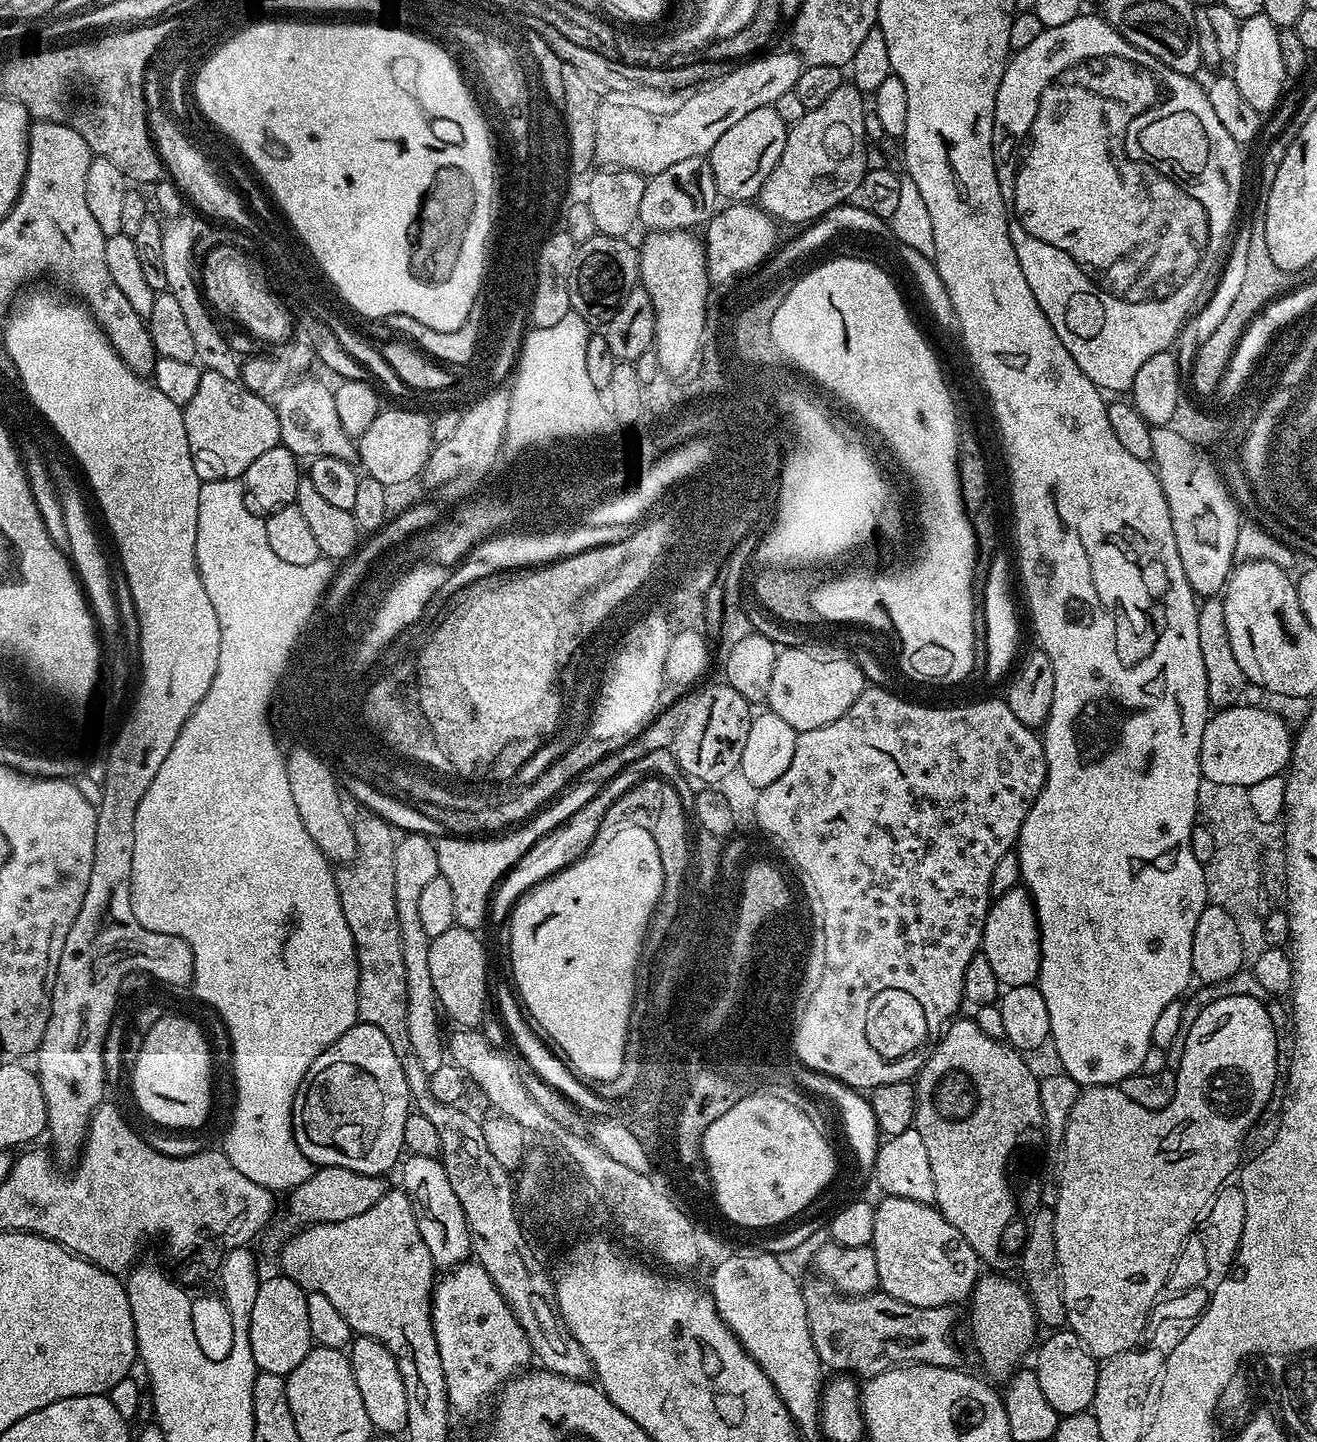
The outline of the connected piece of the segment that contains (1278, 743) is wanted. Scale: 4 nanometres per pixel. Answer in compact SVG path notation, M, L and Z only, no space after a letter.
M1237 702L1209 715L1200 751L1200 775L1203 779L1249 789L1262 782L1262 778L1279 776L1289 767L1294 743L1293 733L1288 733L1290 724L1279 712L1244 703Z

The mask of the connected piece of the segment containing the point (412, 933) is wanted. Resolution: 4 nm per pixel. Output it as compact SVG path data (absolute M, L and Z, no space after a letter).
M410 832L403 835L395 850L395 914L399 924L402 960L406 967L407 988L407 1038L421 1071L431 1075L446 1063L446 1042L440 1032L440 1007L431 981L429 946L431 937L424 930L418 915L418 903L422 889L439 875L435 843L425 833Z

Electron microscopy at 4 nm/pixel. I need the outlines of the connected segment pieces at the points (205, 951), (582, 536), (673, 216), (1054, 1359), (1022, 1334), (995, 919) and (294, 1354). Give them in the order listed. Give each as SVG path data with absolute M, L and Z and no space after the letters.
M205 480L198 490L198 530L196 531L196 569L200 571L202 586L206 586L206 594L210 594L210 602L214 606L214 614L218 614L220 627L220 649L218 650L218 670L214 680L210 682L210 690L198 702L198 706L188 716L182 726L174 746L170 746L170 754L166 754L166 762L158 766L158 774L154 774L154 782L150 782L150 790L138 802L134 814L134 846L130 865L130 895L134 918L148 932L168 934L182 939L192 951L192 983L190 991L204 1004L209 1004L220 1015L222 1023L228 1027L228 1036L232 1039L232 1076L236 1079L236 1109L232 1112L232 1125L224 1136L222 1151L230 1158L234 1170L246 1174L250 1182L258 1182L258 1186L266 1186L274 1194L291 1193L292 1189L302 1186L306 1178L310 1178L314 1165L296 1144L292 1133L292 1103L296 1091L306 1078L310 1066L329 1046L338 1042L346 1030L350 1030L358 1022L358 982L360 967L356 961L356 943L350 934L350 926L346 922L346 914L342 914L342 902L338 898L338 886L333 865L324 857L322 850L314 846L314 838L306 834L306 826L302 826L302 818L298 818L298 806L294 806L294 798L290 795L290 780L286 778L285 755L275 755L270 748L264 733L265 703L272 693L274 682L278 682L277 673L283 663L285 643L291 632L291 625L301 621L310 608L322 600L334 575L334 564L331 560L318 559L310 562L310 566L290 566L290 562L282 562L274 550L270 550L270 542L266 538L264 520L255 516L244 504L244 486L240 480Z
M611 524L599 528L588 528L585 531L572 532L567 535L551 535L539 537L523 537L520 533L498 534L485 542L479 542L463 562L451 571L451 580L456 590L462 590L468 580L476 578L484 567L482 562L492 562L502 570L519 570L524 567L537 567L552 563L555 560L573 556L576 553L585 552L588 549L597 548L600 545L612 544L614 541L625 540L632 534L631 526L626 524Z
M695 156L676 162L661 174L649 177L637 201L637 219L650 232L677 232L695 229L715 215L720 195L714 182L713 168L707 157Z
M1056 1330L1048 1334L1044 1345L1039 1345L1039 1350L1034 1371L1038 1386L1042 1386L1042 1394L1046 1394L1046 1402L1050 1402L1050 1406L1054 1406L1061 1416L1089 1411L1098 1382L1097 1357L1084 1347L1084 1343L1071 1330Z
M981 1275L972 1290L970 1306L970 1336L981 1364L992 1374L1007 1377L1022 1361L1036 1341L1038 1321L1028 1294L1023 1287L1008 1278Z
M1017 886L991 901L984 923L982 955L990 962L1001 985L1013 988L1037 983L1040 975L1040 927L1036 924L1036 908L1032 904L1032 894L1027 888Z
M283 1274L269 1280L261 1279L256 1285L256 1297L250 1310L248 1337L257 1369L270 1374L288 1377L298 1362L306 1358L314 1345L310 1334L310 1317L306 1315L308 1293Z

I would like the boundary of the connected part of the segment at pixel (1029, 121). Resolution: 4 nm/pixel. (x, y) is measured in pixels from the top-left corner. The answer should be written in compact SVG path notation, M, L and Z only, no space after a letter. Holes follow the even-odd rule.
M1081 14L1075 16L1070 22L1066 22L1066 26L1044 29L1042 34L1038 34L1038 38L1034 38L1034 42L1030 42L1030 46L1026 46L1026 50L1015 53L1009 59L1008 68L1004 71L1004 77L998 86L998 98L994 110L992 149L994 150L994 162L998 174L998 186L1002 190L1002 198L1008 211L1008 229L1014 242L1014 250L1018 254L1018 266L1022 266L1022 274L1026 274L1026 282L1030 285L1030 290L1034 290L1034 298L1038 302L1038 306L1042 306L1042 314L1046 314L1050 326L1054 326L1058 338L1062 338L1062 346L1066 346L1066 350L1070 350L1070 354L1074 358L1074 362L1078 362L1082 374L1086 374L1086 378L1090 378L1090 382L1094 382L1097 388L1105 393L1127 393L1134 382L1134 374L1138 374L1138 370L1142 370L1142 365L1148 359L1154 358L1154 354L1167 352L1177 343L1180 331L1188 323L1193 313L1214 294L1220 276L1224 273L1225 266L1228 265L1230 249L1234 243L1234 233L1237 231L1235 228L1236 215L1240 212L1240 191L1244 188L1244 156L1240 153L1243 152L1241 145L1236 144L1234 138L1230 138L1230 134L1226 134L1222 122L1218 122L1218 117L1215 116L1214 110L1210 106L1207 91L1198 81L1199 79L1186 74L1178 74L1178 70L1170 70L1170 66L1158 62L1158 58L1154 58L1154 54L1146 54L1146 50L1138 50L1138 46L1126 42L1126 38L1122 38L1122 34L1118 34L1118 30L1114 30L1108 25L1103 15L1087 16L1087 14ZM1050 246L1054 246L1056 252L1052 252Z

